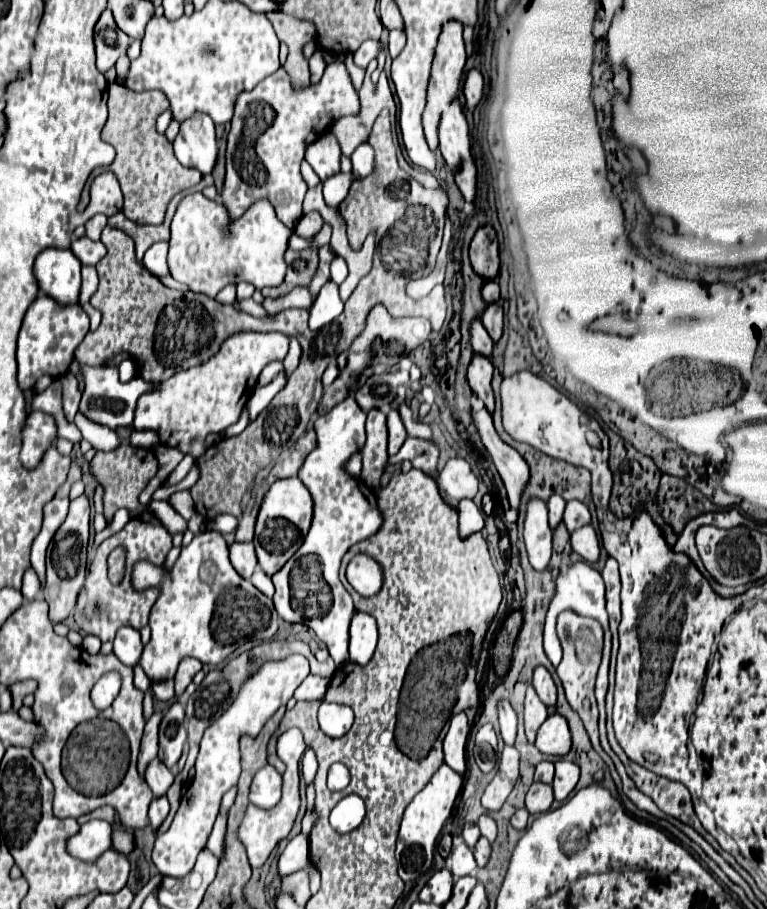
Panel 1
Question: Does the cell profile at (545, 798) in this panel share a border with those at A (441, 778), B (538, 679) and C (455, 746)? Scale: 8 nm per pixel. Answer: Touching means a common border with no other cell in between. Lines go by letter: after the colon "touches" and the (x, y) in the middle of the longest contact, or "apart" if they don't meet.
A: apart
B: apart
C: apart

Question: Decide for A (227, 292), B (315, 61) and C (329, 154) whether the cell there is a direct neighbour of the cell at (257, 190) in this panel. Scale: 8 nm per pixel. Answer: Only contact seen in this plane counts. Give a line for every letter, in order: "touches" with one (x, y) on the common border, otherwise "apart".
A: apart
B: touches (321, 76)
C: touches (312, 142)

